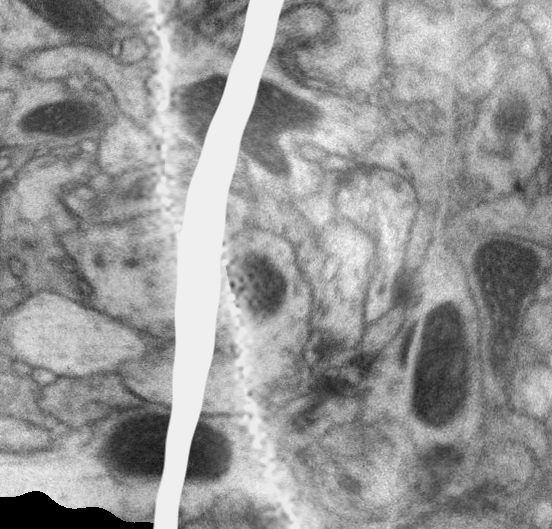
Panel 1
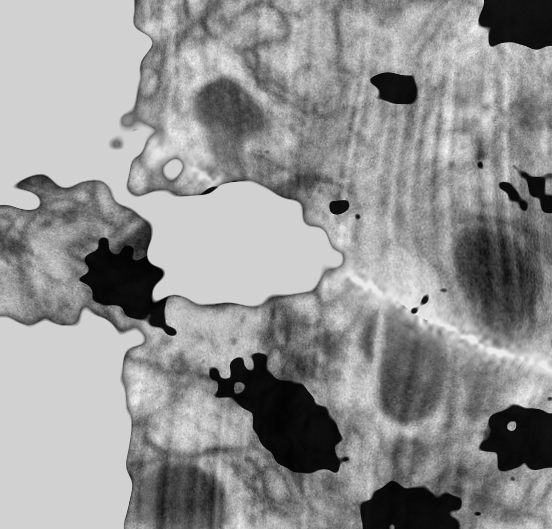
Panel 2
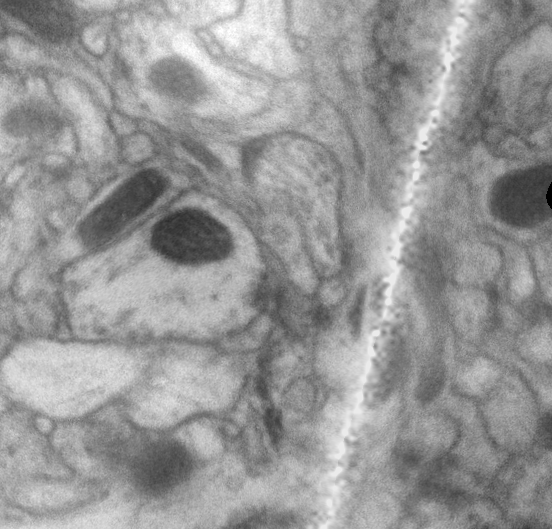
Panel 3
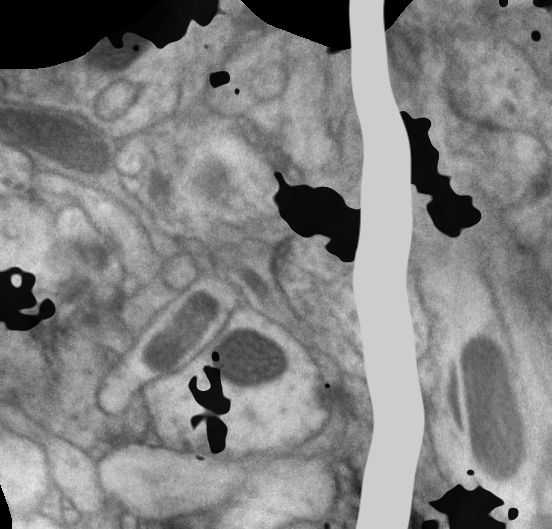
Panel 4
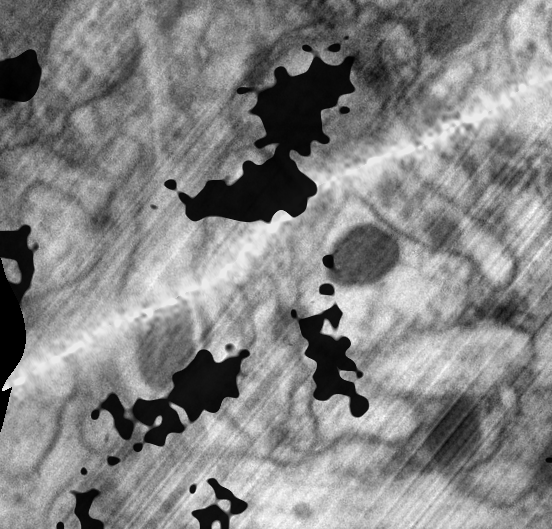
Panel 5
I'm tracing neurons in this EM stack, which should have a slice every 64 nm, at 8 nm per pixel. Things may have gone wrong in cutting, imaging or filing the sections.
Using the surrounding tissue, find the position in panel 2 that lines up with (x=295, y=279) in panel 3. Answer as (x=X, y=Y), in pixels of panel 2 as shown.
(x=299, y=309)

